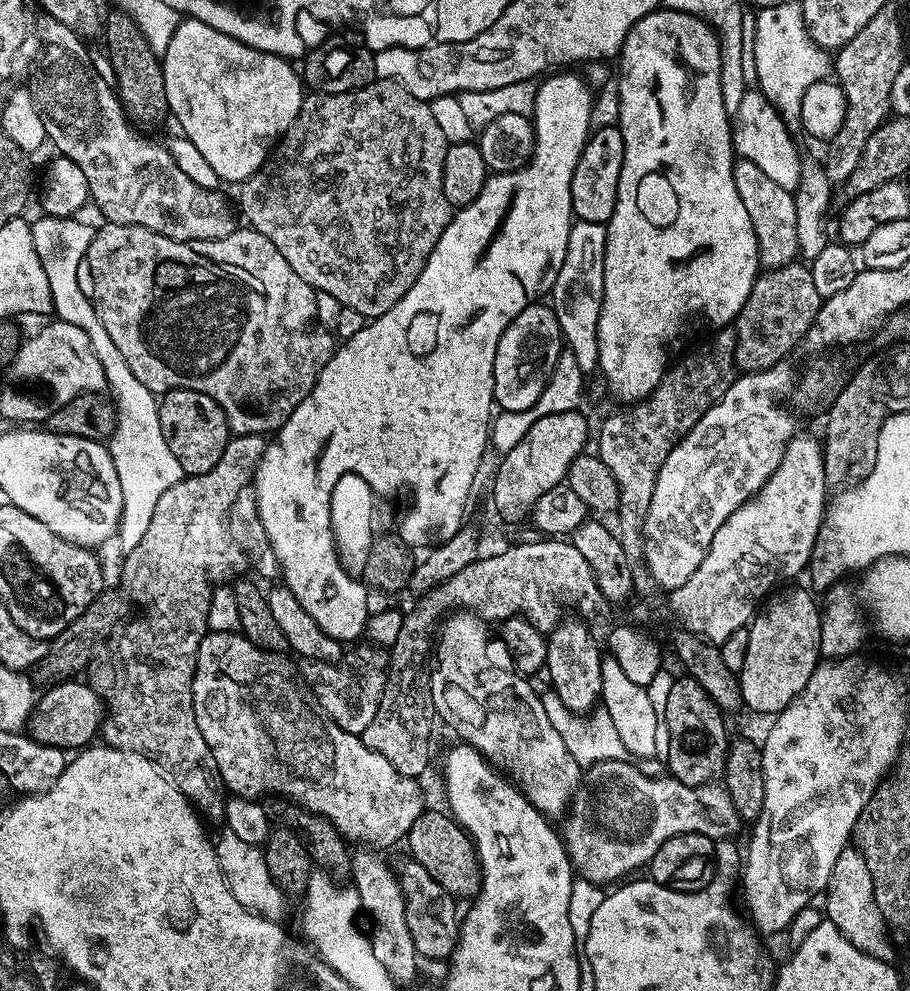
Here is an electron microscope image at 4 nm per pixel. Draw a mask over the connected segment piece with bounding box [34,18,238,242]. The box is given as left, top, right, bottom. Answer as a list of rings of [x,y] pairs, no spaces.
[[[44,18],[39,21],[38,35],[42,41],[42,51],[38,56],[38,69],[40,73],[36,76],[36,88],[34,87],[34,95],[36,97],[36,109],[40,112],[40,117],[44,123],[45,137],[57,148],[56,152],[61,157],[70,159],[75,165],[79,167],[86,174],[86,182],[89,183],[89,197],[91,203],[96,203],[100,207],[100,212],[104,215],[103,219],[109,224],[133,224],[134,226],[142,226],[146,230],[154,230],[158,234],[162,234],[166,238],[174,238],[175,240],[183,240],[185,242],[218,242],[222,238],[226,238],[226,234],[235,232],[238,227],[238,216],[232,208],[223,200],[219,195],[219,191],[203,188],[198,182],[191,180],[183,170],[180,169],[180,163],[176,161],[173,156],[168,152],[167,147],[155,144],[152,140],[147,140],[144,136],[139,136],[135,132],[137,129],[134,127],[133,121],[129,119],[124,110],[124,105],[120,103],[120,97],[110,80],[99,73],[94,68],[92,61],[93,53],[88,50],[84,44],[85,41],[77,36],[76,32],[70,30],[66,26],[62,26],[62,22],[51,18]]]

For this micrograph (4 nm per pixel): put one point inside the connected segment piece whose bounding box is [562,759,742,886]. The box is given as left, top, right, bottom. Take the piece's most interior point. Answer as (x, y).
(630, 814)

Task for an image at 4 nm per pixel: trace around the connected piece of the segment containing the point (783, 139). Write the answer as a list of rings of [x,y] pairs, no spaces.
[[[747,90],[730,123],[732,147],[737,157],[754,162],[760,173],[778,186],[789,190],[795,190],[799,186],[802,152],[796,149],[796,144],[792,141],[795,139],[790,135],[783,118],[763,93],[759,90]]]

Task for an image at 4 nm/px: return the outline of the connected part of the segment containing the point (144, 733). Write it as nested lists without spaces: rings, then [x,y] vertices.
[[[232,436],[214,470],[206,470],[206,474],[197,476],[185,476],[170,486],[162,498],[158,498],[158,506],[154,506],[154,518],[142,542],[138,542],[138,546],[123,557],[124,573],[120,576],[129,601],[133,605],[141,604],[144,613],[137,620],[129,619],[114,638],[109,639],[89,660],[86,669],[87,683],[99,694],[107,712],[102,725],[103,743],[107,747],[121,748],[127,752],[137,747],[139,751],[148,752],[148,756],[156,756],[156,760],[160,760],[160,764],[164,764],[164,768],[168,768],[168,772],[180,780],[180,791],[184,788],[200,788],[200,780],[212,780],[212,776],[220,776],[218,762],[214,762],[210,746],[206,746],[206,738],[202,738],[202,730],[198,730],[192,683],[198,646],[208,632],[208,607],[214,589],[225,582],[235,581],[250,568],[248,553],[236,545],[227,518],[234,506],[234,498],[238,498],[238,490],[253,483],[265,447],[264,436]]]

